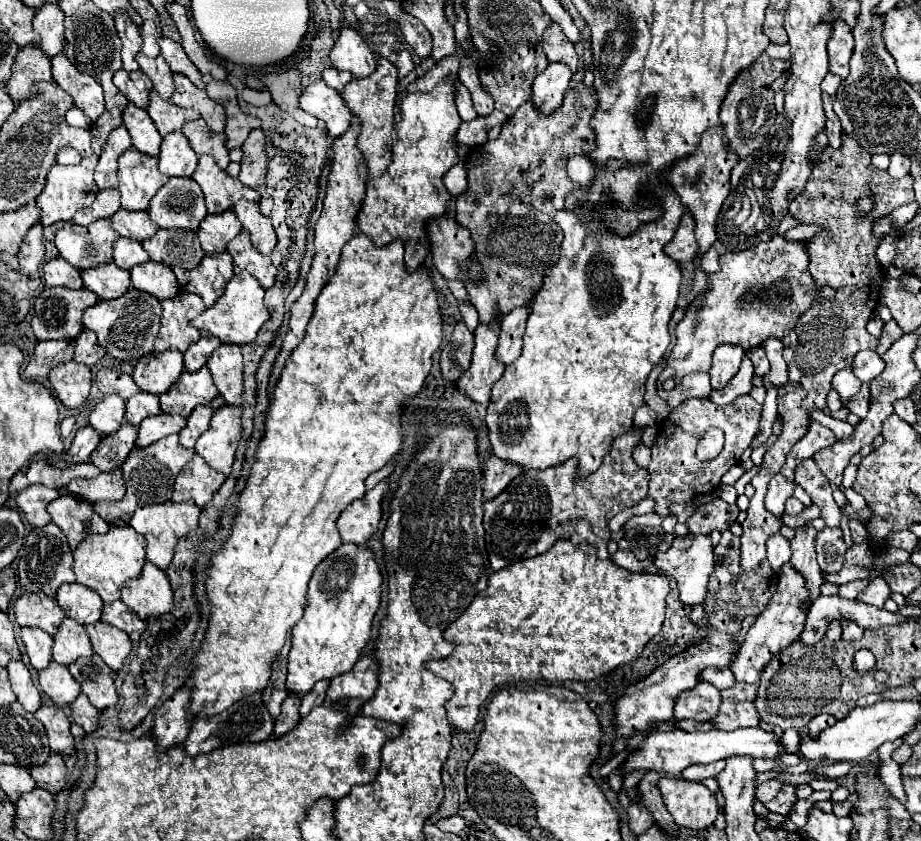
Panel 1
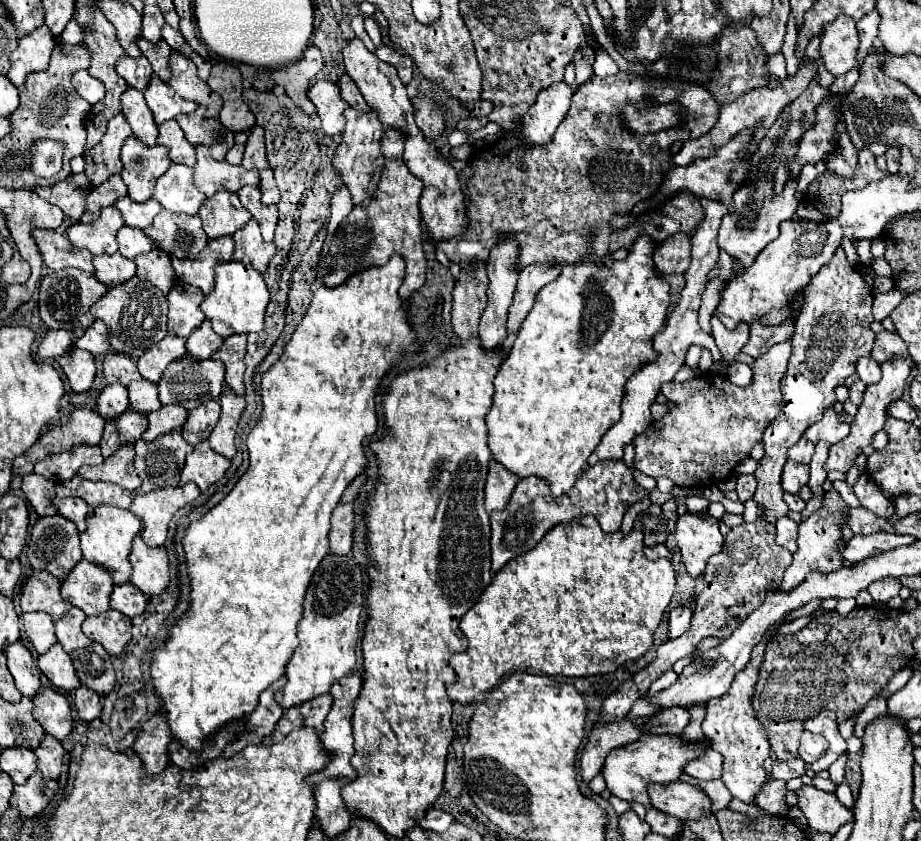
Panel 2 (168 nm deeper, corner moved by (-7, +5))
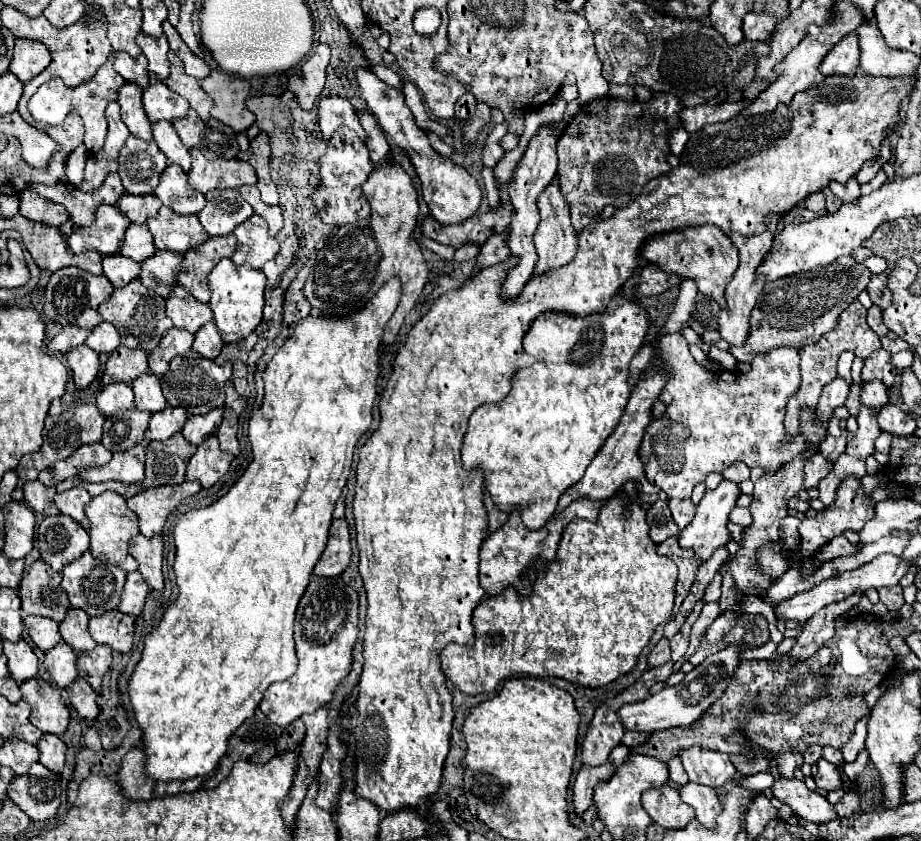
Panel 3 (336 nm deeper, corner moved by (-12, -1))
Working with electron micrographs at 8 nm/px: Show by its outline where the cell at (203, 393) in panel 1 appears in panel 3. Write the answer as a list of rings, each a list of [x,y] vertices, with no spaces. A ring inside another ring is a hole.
[[[189,349],[185,355],[177,355],[171,361],[169,371],[161,377],[161,389],[171,407],[183,407],[189,415],[203,415],[215,407],[223,407],[225,403],[225,383],[231,379],[231,365],[223,363],[217,365],[211,359],[201,357],[193,349]]]

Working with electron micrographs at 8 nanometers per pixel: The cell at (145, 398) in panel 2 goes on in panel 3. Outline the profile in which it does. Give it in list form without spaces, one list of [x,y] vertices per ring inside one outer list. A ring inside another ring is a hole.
[[[151,371],[139,375],[133,383],[131,383],[133,391],[135,391],[135,407],[139,411],[149,411],[149,413],[157,413],[159,409],[167,407],[167,401],[161,393],[161,385],[159,385],[159,377],[155,377]]]

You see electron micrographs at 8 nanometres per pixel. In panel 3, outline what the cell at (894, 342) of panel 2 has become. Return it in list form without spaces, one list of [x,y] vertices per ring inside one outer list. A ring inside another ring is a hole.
[[[885,349],[875,351],[867,361],[865,367],[861,369],[861,381],[869,383],[869,381],[881,381],[885,387],[891,387],[895,381],[895,367],[891,365],[891,353],[887,353]]]

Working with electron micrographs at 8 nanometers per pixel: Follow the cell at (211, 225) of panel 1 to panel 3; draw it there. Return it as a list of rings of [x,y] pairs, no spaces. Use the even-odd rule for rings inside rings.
[[[213,189],[205,195],[205,199],[207,205],[199,213],[199,221],[213,237],[233,233],[237,225],[253,215],[253,207],[237,189]]]

